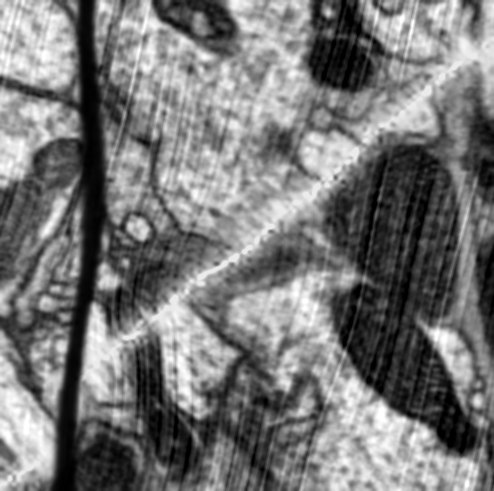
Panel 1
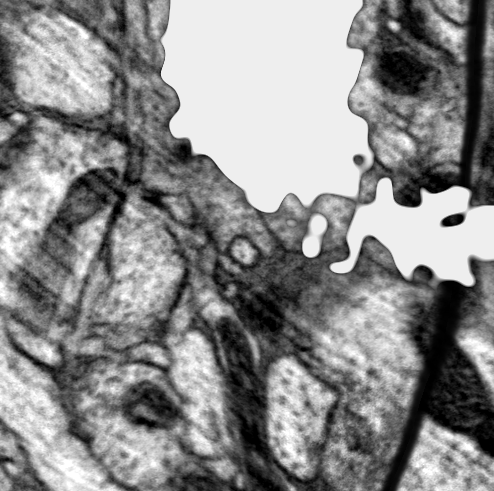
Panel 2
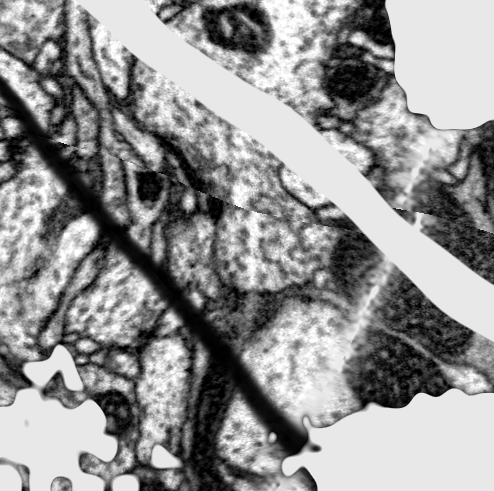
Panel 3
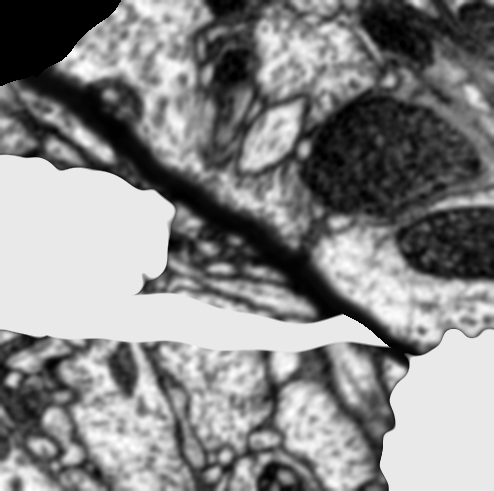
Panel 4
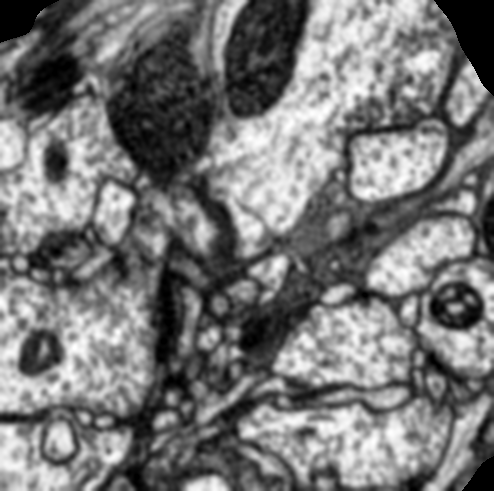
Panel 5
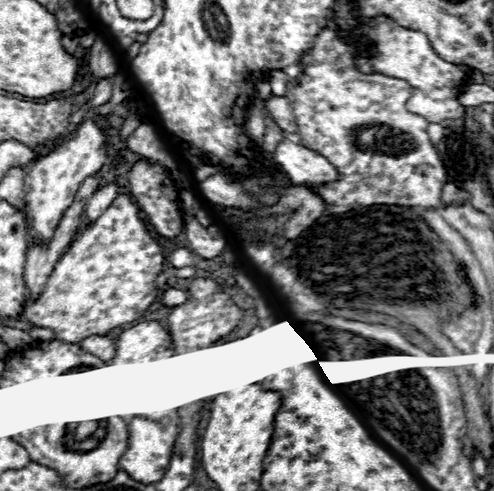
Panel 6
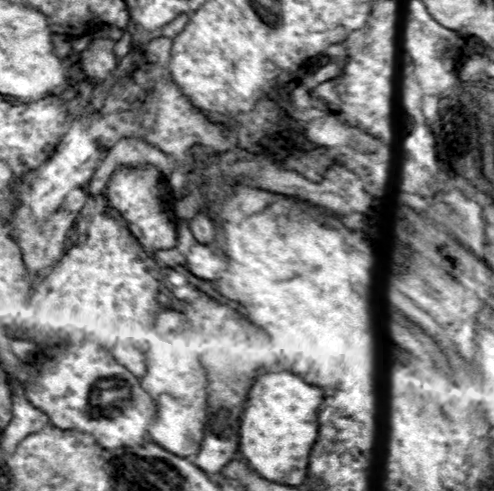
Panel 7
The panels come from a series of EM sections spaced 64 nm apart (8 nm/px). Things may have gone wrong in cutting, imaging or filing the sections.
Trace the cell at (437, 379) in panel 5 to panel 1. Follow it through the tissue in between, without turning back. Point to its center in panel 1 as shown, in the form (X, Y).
(47, 304)

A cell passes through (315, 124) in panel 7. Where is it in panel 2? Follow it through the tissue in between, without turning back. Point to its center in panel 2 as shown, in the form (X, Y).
(397, 151)

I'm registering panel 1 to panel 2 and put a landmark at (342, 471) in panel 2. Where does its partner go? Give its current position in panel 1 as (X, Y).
(244, 419)

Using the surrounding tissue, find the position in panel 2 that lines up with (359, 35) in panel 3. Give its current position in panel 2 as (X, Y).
(394, 24)

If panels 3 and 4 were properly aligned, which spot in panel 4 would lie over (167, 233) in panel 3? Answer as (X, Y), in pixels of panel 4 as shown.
(223, 256)

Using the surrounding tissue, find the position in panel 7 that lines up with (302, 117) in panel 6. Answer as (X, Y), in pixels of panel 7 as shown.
(354, 96)

